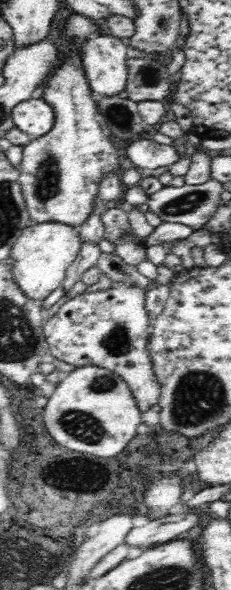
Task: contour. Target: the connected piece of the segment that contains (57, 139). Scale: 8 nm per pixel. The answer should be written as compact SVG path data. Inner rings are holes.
M71 51L71 53L75 55L69 55L65 63L53 71L53 76L45 85L43 99L55 110L53 127L50 132L24 145L18 180L33 223L57 221L78 228L93 211L93 201L98 197L100 189L99 179L102 179L105 173L118 168L117 159L119 159L118 153L121 147L105 137L99 123L95 120L96 103L89 96L89 82L83 69L79 69L75 63L78 51Z

